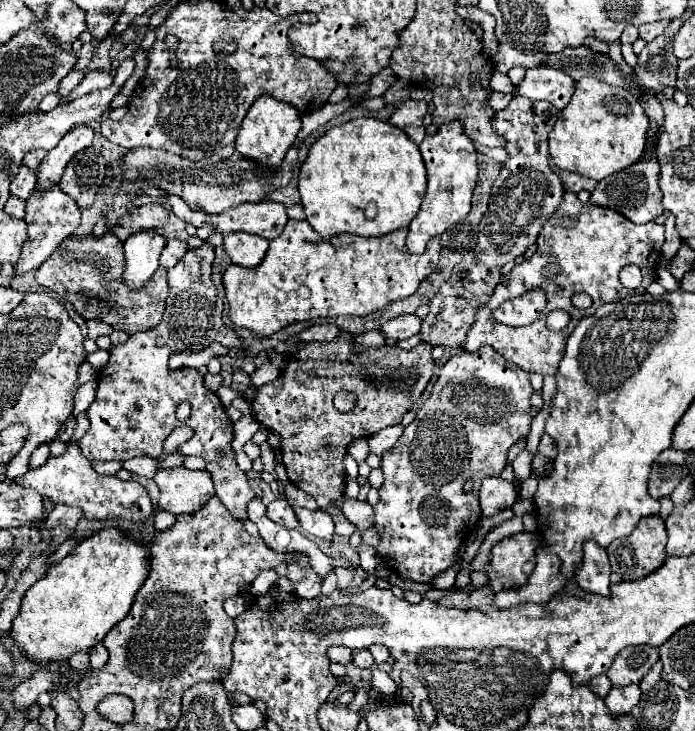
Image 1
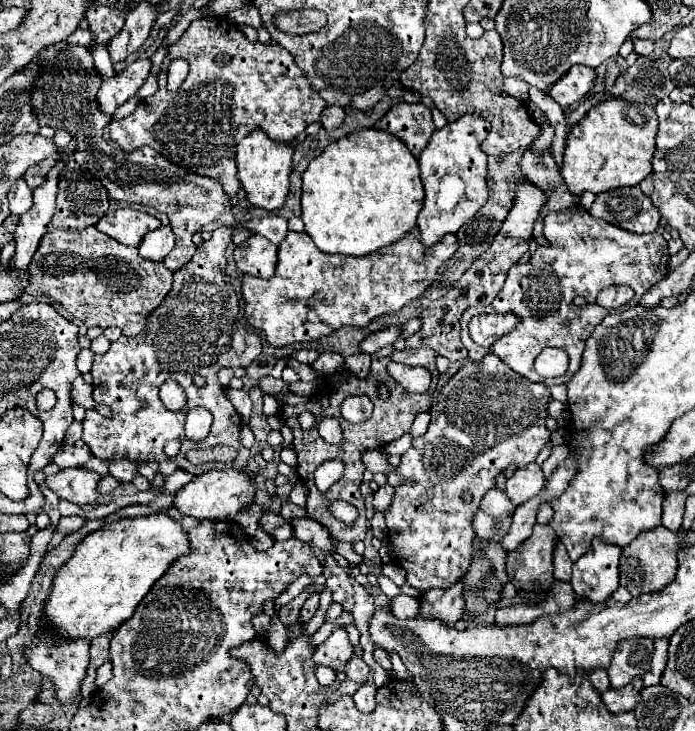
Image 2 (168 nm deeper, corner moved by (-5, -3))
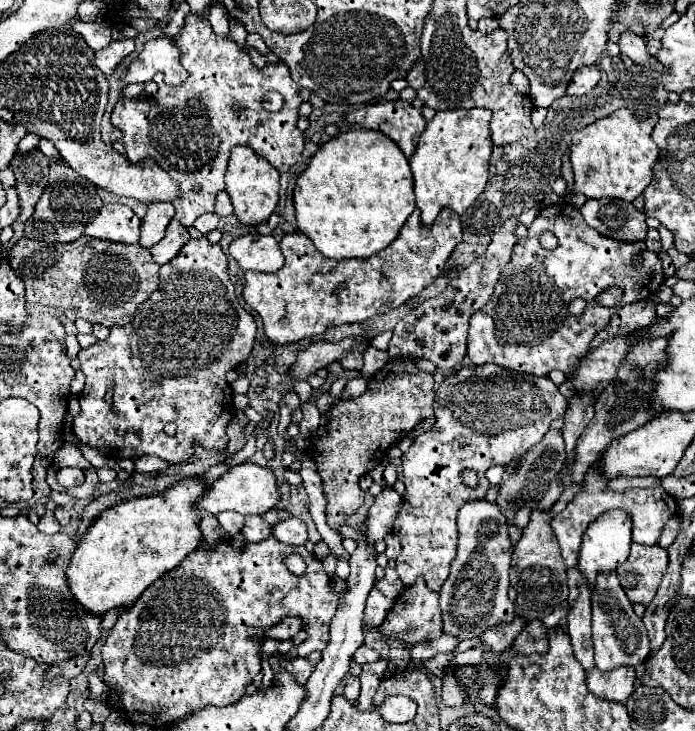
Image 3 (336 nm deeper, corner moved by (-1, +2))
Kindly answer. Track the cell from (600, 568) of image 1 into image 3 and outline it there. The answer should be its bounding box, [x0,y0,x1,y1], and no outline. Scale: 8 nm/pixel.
[579,512,631,588]

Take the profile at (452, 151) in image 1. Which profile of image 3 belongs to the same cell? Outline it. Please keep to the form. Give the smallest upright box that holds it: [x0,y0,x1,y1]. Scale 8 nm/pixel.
[409,108,491,226]

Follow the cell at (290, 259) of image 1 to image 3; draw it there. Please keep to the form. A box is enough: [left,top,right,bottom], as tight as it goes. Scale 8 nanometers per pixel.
[243,208,461,342]

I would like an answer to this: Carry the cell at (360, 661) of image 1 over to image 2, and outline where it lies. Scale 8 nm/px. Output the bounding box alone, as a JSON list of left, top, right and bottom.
[343,655,371,683]

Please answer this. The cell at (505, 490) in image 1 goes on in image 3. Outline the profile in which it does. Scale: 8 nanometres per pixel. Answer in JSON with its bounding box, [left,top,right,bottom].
[439,500,515,642]

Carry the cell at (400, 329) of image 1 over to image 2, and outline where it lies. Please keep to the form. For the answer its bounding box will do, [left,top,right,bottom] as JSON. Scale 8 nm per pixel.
[359,327,401,355]

